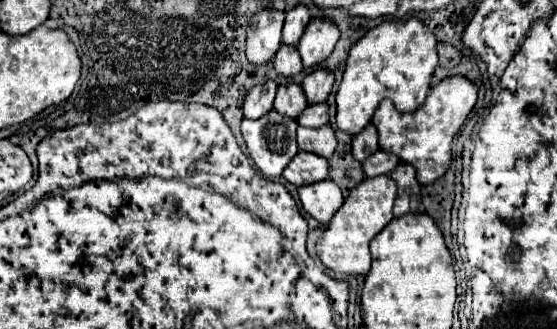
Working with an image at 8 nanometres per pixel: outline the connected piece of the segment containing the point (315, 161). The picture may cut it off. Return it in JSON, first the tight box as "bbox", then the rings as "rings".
{"bbox":[282,151,328,187],"rings":[[[300,151],[284,169],[282,177],[296,187],[318,183],[328,179],[328,161],[314,153]]]}

